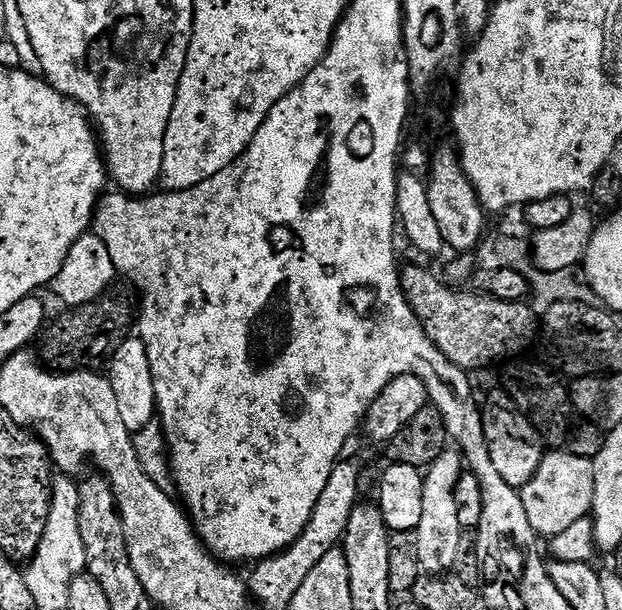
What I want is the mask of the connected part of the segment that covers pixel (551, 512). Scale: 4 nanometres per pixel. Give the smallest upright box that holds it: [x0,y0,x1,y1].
[524,450,594,538]

